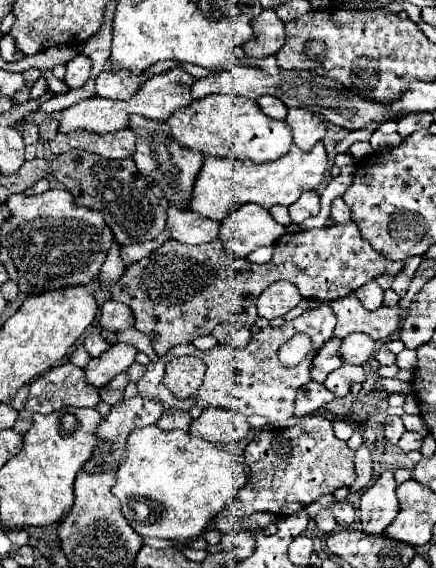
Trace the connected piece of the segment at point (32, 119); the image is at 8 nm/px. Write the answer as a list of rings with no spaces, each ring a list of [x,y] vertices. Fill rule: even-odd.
[[[45,111],[32,113],[26,119],[17,121],[16,125],[21,125],[23,122],[37,125],[37,127],[39,127],[39,135],[41,135],[41,139],[45,139],[45,141],[51,141],[51,139],[57,135],[57,129],[59,129],[59,121],[53,119],[53,117],[49,113],[45,113]]]

